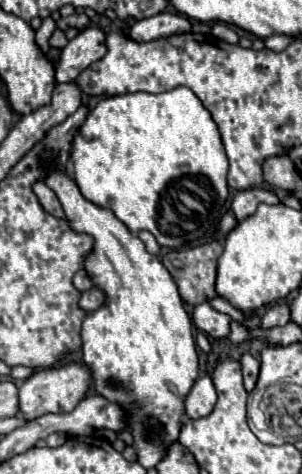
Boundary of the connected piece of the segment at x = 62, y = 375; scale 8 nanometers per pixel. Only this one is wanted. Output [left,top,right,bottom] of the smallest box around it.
[20,363,92,419]

